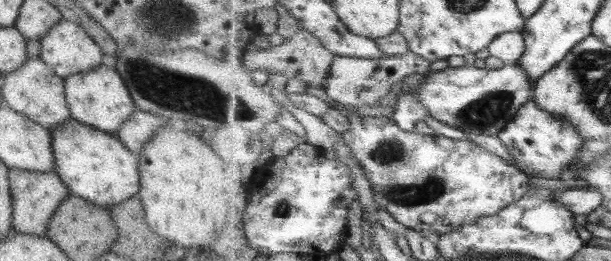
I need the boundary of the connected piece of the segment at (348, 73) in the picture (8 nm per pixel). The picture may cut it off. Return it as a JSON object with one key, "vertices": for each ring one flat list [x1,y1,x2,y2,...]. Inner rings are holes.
{"vertices":[[411,50,403,55,396,54,382,59,350,58,346,55,336,55,330,66,325,91,327,96,344,106,364,106,364,104,374,106,378,105,378,102,392,90,394,84,428,75,430,66,432,66,432,62,414,54]]}

